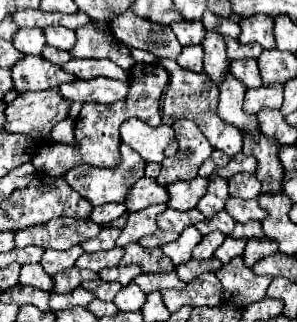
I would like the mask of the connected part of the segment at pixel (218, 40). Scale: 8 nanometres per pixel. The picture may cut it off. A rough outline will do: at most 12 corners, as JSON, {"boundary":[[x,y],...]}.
{"boundary":[[206,31],[204,71],[214,83],[228,69],[224,37]]}

